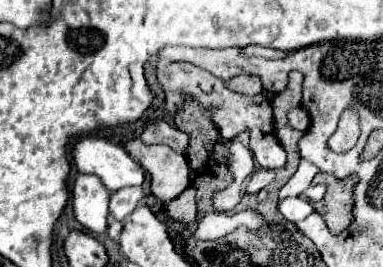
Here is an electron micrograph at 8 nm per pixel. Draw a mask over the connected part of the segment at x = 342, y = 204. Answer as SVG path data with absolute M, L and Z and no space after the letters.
M320 171L314 177L312 185L318 183L326 185L326 195L322 201L314 203L314 209L324 217L332 233L340 233L352 221L352 191L358 183L358 177L350 175L346 179L336 179L334 175Z

